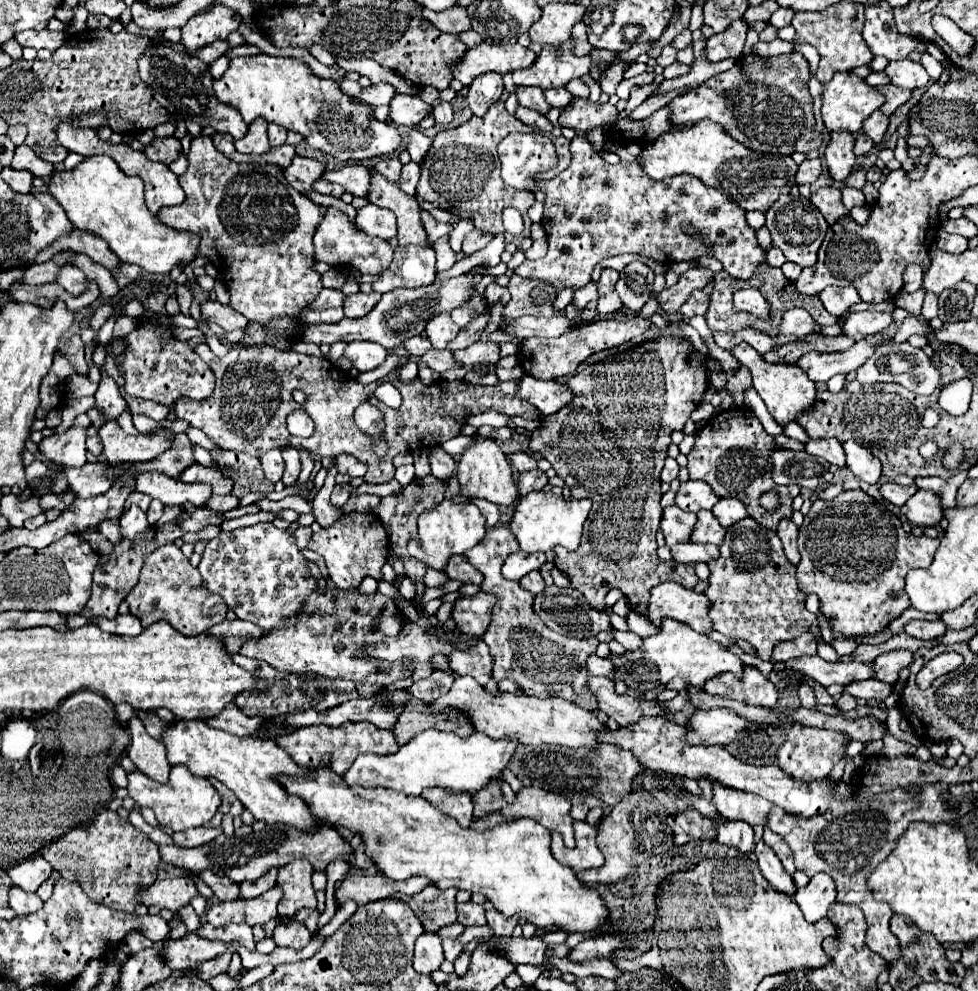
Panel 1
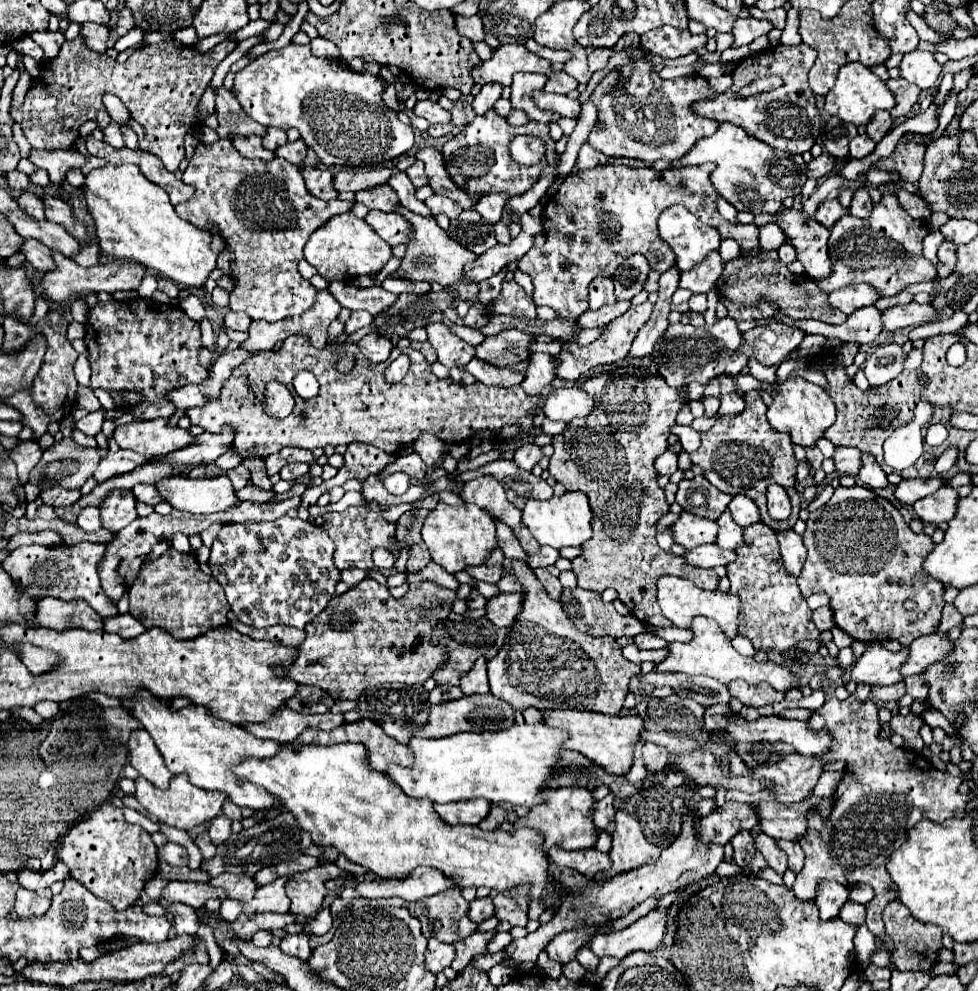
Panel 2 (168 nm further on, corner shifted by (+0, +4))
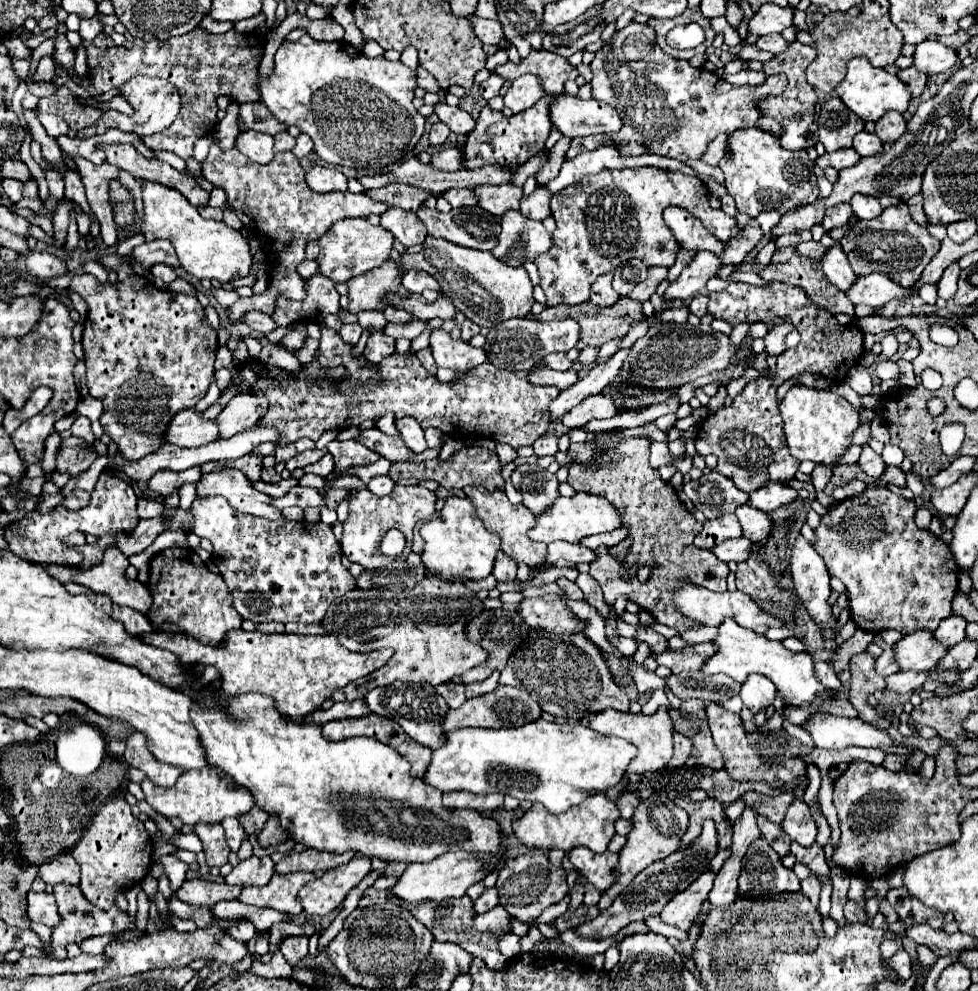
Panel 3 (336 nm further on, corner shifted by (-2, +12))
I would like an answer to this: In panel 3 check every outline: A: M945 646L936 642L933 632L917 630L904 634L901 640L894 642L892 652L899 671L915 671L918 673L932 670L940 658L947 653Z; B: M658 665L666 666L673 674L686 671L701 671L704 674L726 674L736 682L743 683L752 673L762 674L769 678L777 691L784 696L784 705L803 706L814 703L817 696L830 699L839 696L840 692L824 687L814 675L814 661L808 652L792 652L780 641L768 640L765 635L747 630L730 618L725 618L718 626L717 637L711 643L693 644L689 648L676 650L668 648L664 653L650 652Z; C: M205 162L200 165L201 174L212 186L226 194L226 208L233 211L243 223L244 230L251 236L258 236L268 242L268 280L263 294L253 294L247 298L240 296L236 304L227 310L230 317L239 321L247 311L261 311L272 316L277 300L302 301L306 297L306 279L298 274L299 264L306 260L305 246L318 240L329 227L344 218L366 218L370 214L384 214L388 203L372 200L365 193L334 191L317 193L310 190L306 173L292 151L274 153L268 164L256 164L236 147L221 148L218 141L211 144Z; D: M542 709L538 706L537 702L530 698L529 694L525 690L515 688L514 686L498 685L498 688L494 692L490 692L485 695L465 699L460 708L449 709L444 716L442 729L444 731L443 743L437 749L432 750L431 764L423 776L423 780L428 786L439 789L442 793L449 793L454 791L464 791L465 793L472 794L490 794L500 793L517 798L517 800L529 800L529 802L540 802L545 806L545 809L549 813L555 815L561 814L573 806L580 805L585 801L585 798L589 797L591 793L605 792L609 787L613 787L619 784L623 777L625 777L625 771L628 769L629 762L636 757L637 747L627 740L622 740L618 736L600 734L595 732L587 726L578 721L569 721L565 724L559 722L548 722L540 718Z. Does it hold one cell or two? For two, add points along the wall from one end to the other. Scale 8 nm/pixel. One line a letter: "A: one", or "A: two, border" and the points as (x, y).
A: one
B: two, border (710, 643), (714, 651), (700, 666), (700, 670)
C: one
D: two, border (539, 717), (517, 726), (499, 728), (466, 726), (444, 732)

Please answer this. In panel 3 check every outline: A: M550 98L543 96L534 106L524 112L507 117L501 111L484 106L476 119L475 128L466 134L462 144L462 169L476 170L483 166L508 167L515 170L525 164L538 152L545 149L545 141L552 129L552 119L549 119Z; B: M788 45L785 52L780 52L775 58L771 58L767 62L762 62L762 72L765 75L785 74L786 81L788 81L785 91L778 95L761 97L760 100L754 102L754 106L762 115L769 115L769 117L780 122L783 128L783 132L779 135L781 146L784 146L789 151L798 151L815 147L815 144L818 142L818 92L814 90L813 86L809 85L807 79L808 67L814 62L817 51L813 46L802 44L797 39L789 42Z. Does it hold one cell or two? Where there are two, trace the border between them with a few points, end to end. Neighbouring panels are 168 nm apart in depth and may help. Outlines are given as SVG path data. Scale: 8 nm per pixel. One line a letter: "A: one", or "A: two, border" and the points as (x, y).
A: one
B: one

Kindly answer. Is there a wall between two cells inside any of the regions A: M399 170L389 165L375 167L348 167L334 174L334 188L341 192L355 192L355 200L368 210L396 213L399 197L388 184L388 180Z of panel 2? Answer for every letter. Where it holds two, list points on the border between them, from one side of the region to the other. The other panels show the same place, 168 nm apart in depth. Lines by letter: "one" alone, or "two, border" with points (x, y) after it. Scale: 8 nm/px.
A: two, border (387, 184), (382, 183), (356, 193)

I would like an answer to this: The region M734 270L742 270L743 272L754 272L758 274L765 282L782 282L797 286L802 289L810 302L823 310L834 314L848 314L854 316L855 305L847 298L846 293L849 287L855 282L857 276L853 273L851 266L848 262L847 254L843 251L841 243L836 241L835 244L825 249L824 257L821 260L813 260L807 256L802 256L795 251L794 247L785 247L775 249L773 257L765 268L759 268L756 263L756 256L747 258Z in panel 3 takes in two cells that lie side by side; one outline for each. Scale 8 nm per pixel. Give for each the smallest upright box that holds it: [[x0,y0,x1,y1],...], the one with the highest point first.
[[819,241,857,293],[734,247,855,316]]

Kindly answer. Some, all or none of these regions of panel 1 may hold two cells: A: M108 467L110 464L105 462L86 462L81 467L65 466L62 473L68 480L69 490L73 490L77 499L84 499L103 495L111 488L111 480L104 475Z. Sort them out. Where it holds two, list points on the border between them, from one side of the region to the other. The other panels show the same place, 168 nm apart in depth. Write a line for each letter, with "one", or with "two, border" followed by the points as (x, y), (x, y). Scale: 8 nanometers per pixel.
A: one

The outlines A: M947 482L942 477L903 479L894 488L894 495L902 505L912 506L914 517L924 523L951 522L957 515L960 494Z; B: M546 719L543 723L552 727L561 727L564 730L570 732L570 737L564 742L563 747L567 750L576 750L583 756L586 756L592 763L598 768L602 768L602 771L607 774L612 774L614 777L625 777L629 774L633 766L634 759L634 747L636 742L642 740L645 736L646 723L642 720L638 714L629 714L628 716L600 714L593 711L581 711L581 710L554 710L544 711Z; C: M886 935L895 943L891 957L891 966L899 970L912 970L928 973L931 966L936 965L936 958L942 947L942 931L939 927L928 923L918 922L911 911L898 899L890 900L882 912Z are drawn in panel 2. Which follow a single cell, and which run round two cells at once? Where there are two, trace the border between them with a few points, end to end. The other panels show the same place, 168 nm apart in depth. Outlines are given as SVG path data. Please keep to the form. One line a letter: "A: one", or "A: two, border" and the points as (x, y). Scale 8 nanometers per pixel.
A: two, border (946, 485), (917, 499), (911, 505)
B: one
C: one

